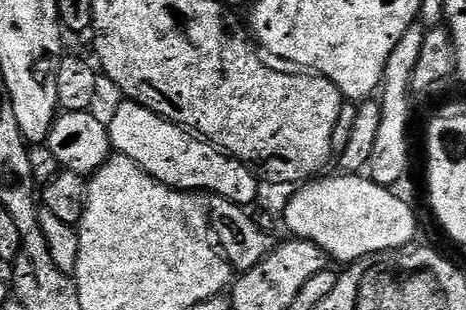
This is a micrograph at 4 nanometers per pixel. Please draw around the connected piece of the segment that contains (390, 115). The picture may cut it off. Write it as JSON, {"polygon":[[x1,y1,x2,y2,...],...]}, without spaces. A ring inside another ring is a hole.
{"polygon":[[414,26,399,38,395,50,391,50,391,58,387,58,385,79,379,92,381,117,379,118,379,134,375,137,375,150,371,150,371,158,367,176,377,184,390,186,407,176,409,171,409,96,413,83,415,62,419,62,419,50,423,50,423,38,426,29]]}

